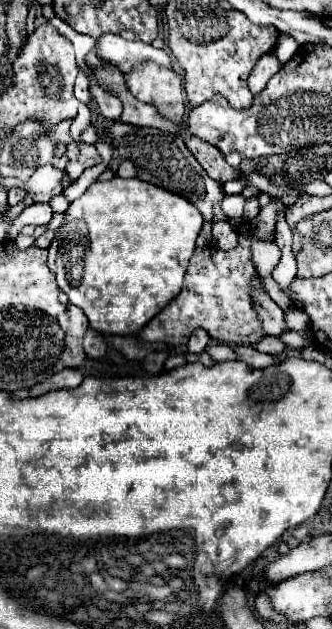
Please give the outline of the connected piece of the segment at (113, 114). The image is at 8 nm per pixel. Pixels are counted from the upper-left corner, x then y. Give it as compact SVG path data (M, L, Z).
M91 80L91 86L89 86L89 92L91 92L91 96L97 100L97 104L99 104L99 112L105 116L105 118L109 118L109 120L119 120L119 116L121 116L121 100L117 100L113 94L109 96L105 90L101 90L101 88L97 88L97 84L93 84L93 80Z

